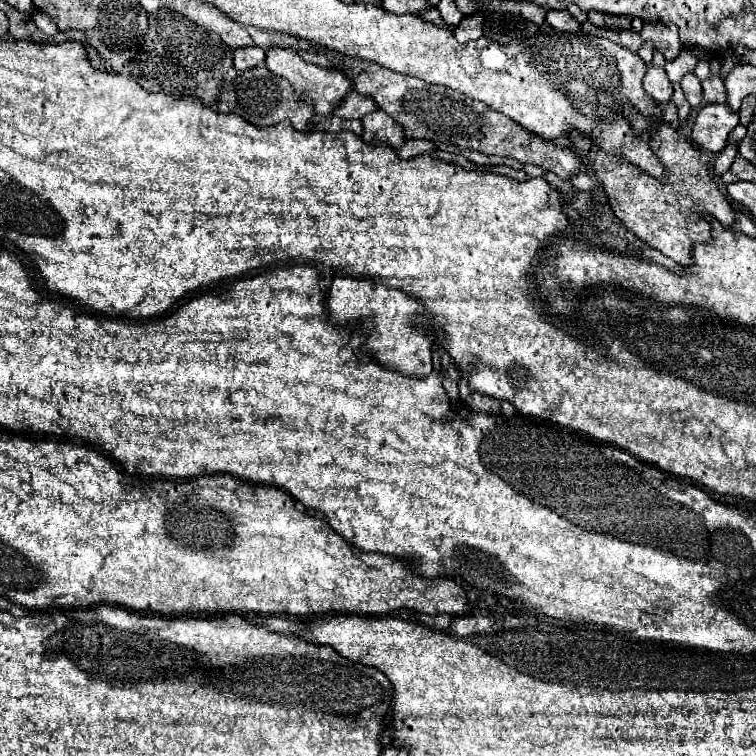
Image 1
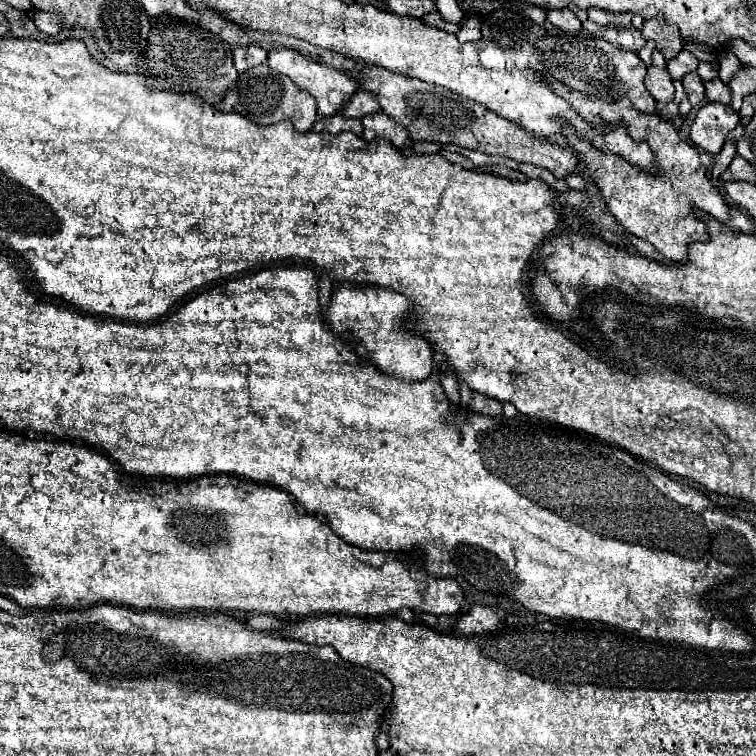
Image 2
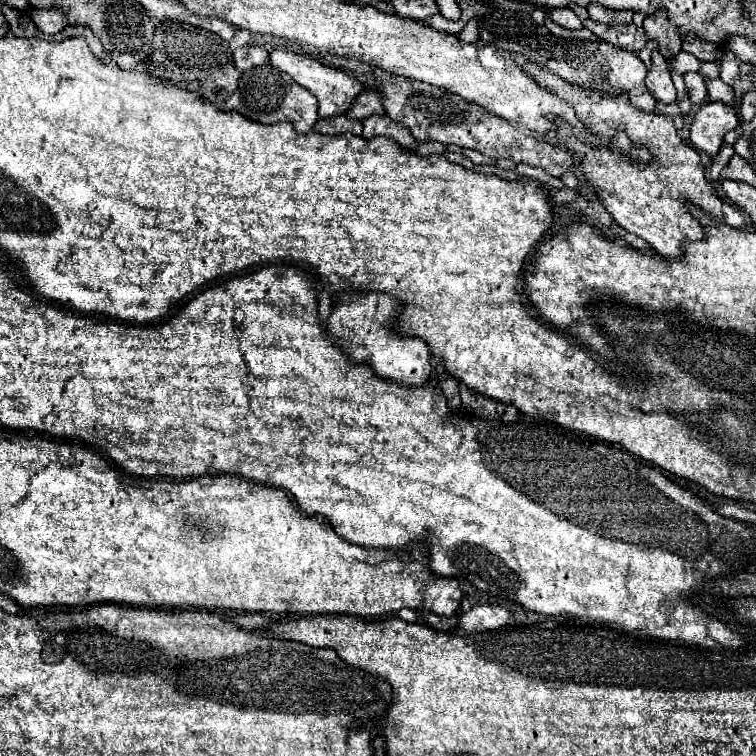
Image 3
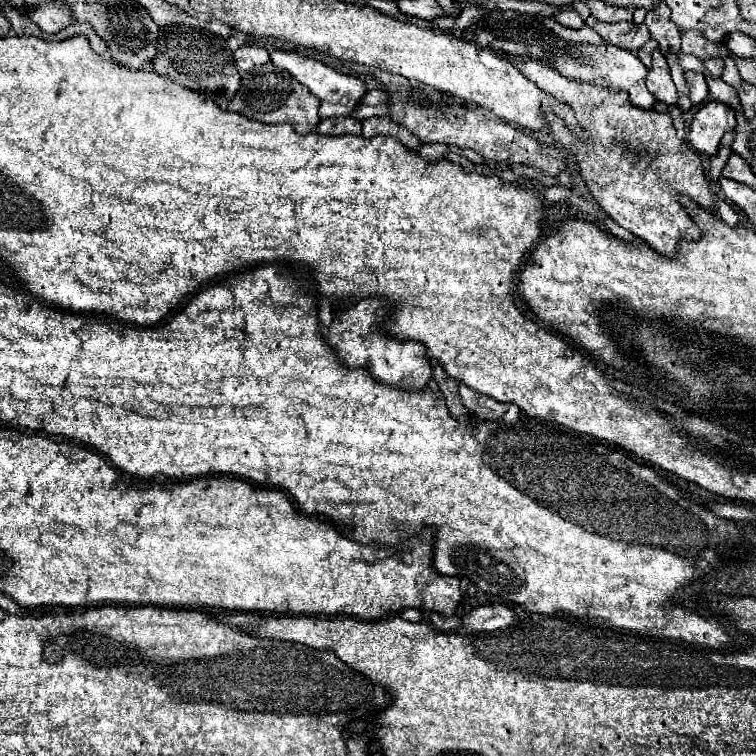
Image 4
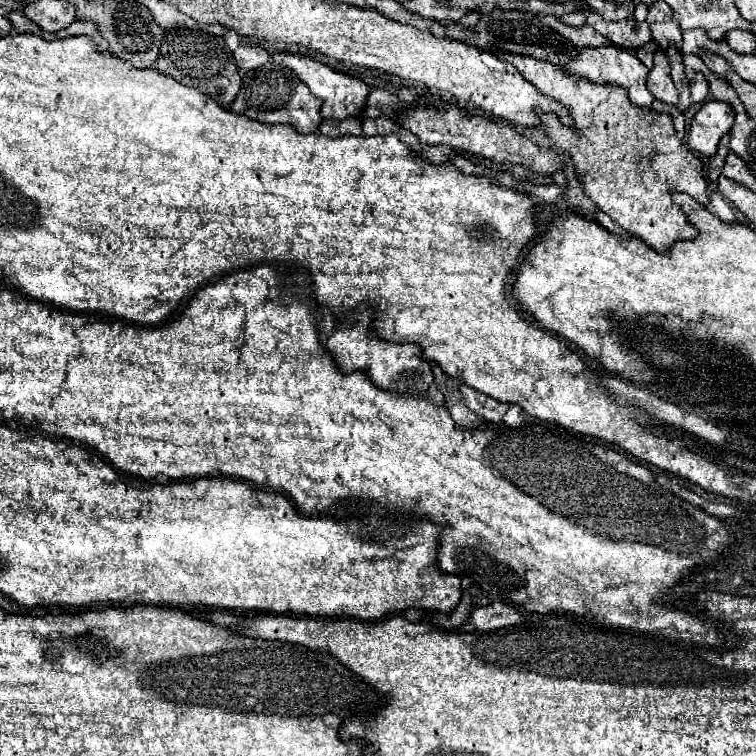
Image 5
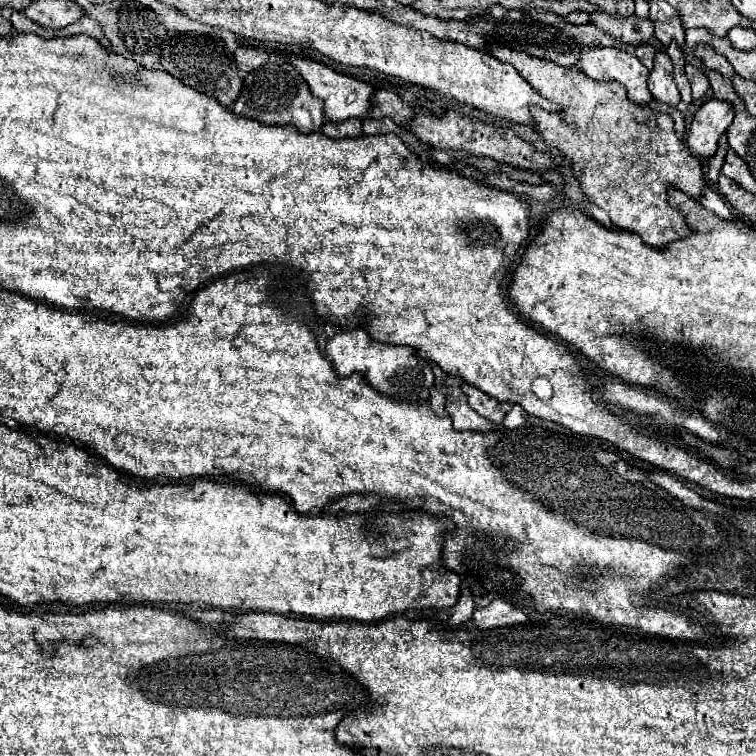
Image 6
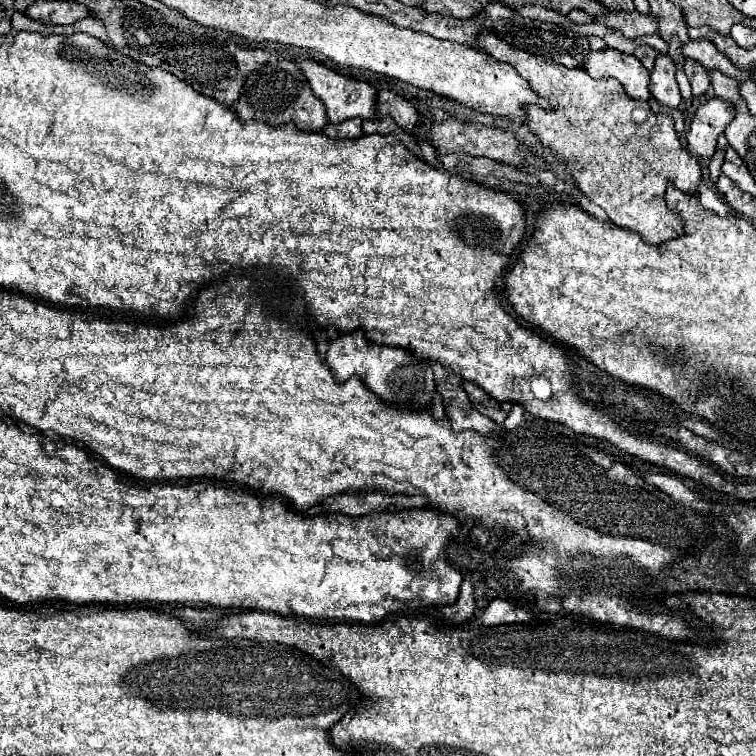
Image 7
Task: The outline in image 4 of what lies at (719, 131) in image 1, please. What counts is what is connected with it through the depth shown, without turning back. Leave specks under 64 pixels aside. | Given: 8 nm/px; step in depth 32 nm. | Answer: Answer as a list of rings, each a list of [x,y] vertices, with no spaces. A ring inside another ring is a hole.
[[[708,102],[696,112],[690,124],[688,144],[698,152],[714,156],[718,152],[722,136],[728,130],[734,130],[734,126],[736,112],[732,106],[722,102]]]

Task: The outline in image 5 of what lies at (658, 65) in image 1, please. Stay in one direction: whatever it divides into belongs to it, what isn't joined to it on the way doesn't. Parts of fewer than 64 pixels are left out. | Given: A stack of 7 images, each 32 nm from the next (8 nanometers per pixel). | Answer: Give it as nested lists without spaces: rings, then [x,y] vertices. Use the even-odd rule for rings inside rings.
[[[656,50],[656,54],[654,54],[654,68],[648,74],[646,86],[656,100],[674,104],[674,106],[678,104],[678,92],[670,78],[670,64],[668,64],[668,58],[660,50]]]

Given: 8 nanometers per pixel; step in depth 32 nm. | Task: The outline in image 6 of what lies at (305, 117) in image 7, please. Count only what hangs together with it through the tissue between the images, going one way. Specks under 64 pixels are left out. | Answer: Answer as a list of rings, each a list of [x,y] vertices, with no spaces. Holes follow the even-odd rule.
[[[268,62],[262,68],[248,72],[244,76],[242,92],[234,102],[232,110],[238,116],[246,116],[250,120],[258,120],[264,124],[294,124],[302,134],[320,132],[324,124],[322,100],[312,96],[308,84],[286,62]]]

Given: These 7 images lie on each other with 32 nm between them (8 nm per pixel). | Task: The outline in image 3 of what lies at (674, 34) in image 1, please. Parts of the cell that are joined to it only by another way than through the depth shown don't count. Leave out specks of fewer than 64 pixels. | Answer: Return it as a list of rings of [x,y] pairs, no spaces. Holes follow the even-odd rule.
[[[664,12],[644,18],[644,32],[650,40],[658,42],[658,50],[666,60],[674,58],[682,50],[682,36],[678,28],[668,22]]]

